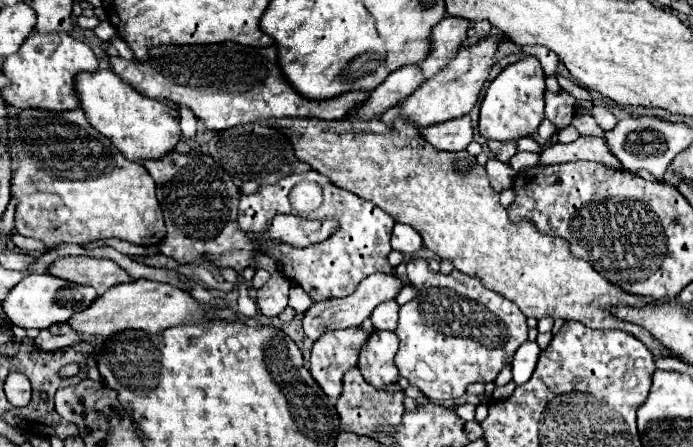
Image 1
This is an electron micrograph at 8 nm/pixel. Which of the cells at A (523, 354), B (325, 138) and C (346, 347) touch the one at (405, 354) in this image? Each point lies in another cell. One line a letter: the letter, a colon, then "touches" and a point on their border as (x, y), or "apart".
A: touches (516, 350)
B: touches (492, 289)
C: apart

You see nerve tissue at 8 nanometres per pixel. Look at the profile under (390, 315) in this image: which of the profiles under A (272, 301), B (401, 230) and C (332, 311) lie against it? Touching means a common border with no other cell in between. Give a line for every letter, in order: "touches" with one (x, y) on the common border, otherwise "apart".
A: apart
B: apart
C: touches (380, 304)

